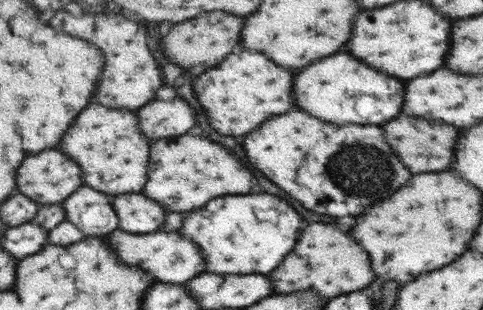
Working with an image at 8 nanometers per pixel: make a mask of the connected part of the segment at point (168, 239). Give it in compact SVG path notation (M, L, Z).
M113 230L106 235L110 243L110 251L122 259L126 265L138 265L150 273L156 282L184 285L188 280L204 273L204 255L200 247L191 238L184 237L178 231L165 232L158 230L153 233L132 234L120 230Z

